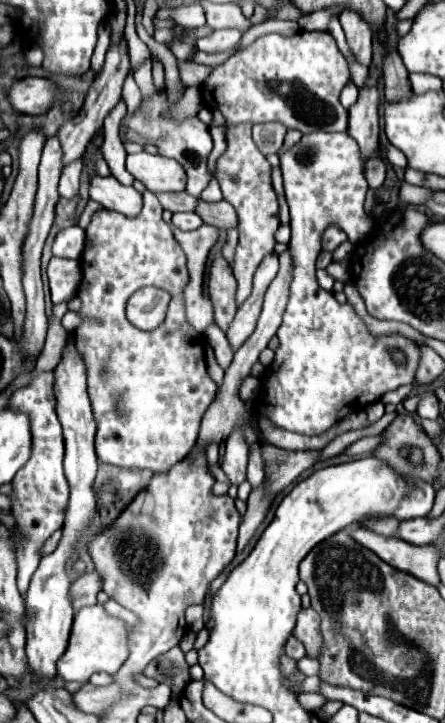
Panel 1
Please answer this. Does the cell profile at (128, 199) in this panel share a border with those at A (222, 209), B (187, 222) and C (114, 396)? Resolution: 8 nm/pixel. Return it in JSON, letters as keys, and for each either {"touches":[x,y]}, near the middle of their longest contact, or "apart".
{"A":"apart","B":"apart","C":{"touches":[124,213]}}

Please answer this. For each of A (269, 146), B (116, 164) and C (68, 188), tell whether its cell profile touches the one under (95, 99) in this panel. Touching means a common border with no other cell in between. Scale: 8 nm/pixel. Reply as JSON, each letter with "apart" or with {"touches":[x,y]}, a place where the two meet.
{"A":"apart","B":{"touches":[108,112]},"C":{"touches":[72,161]}}

